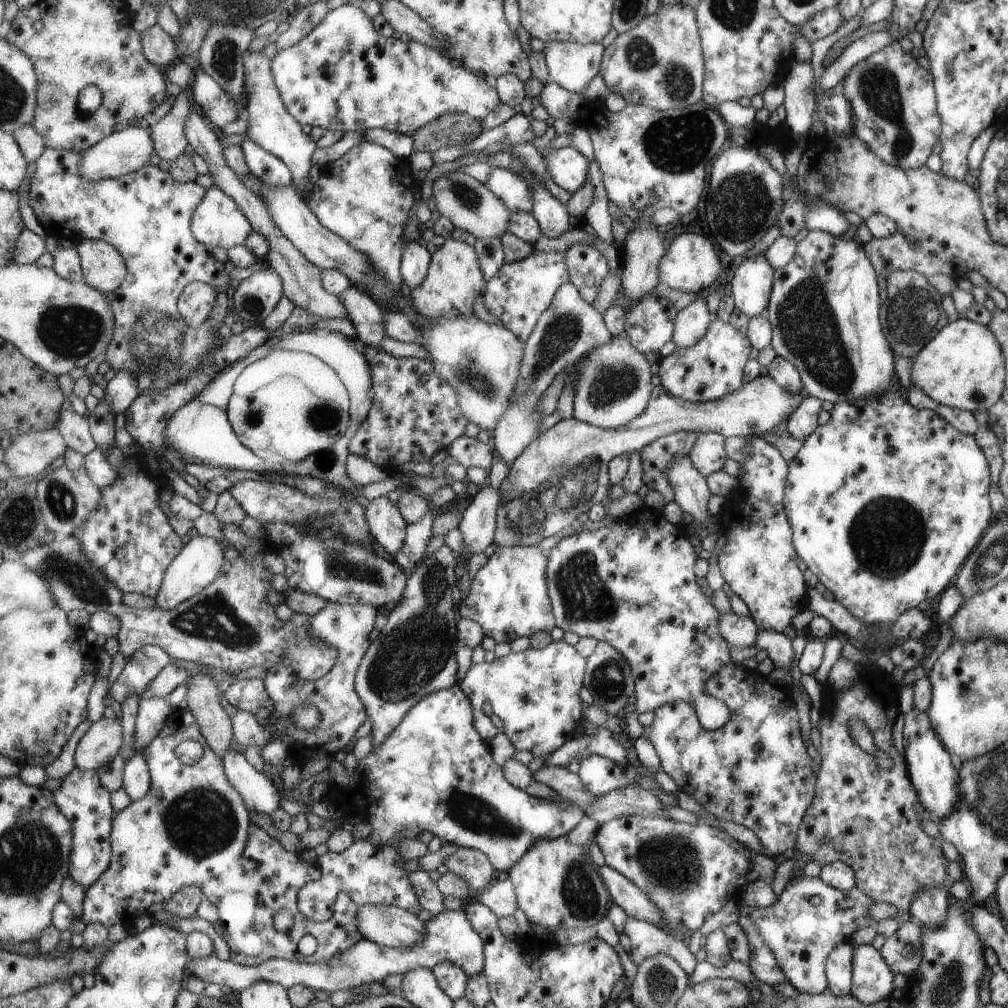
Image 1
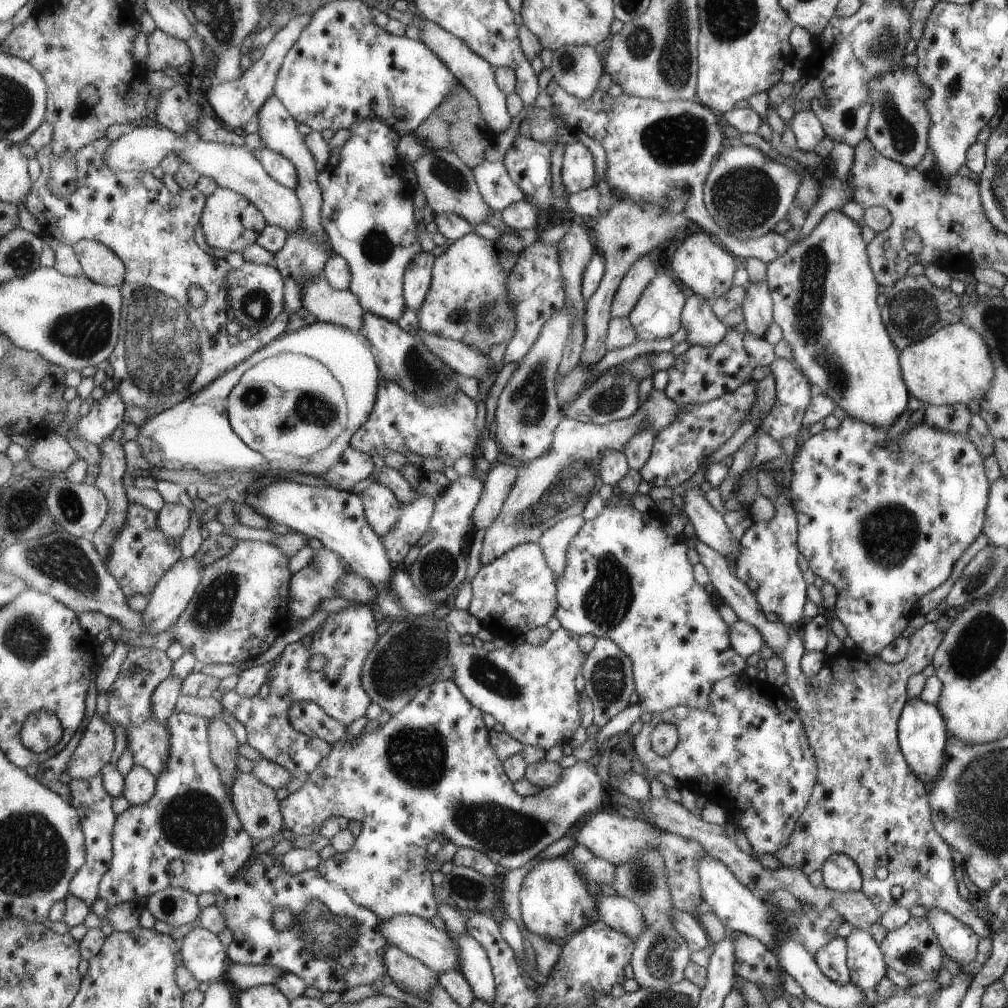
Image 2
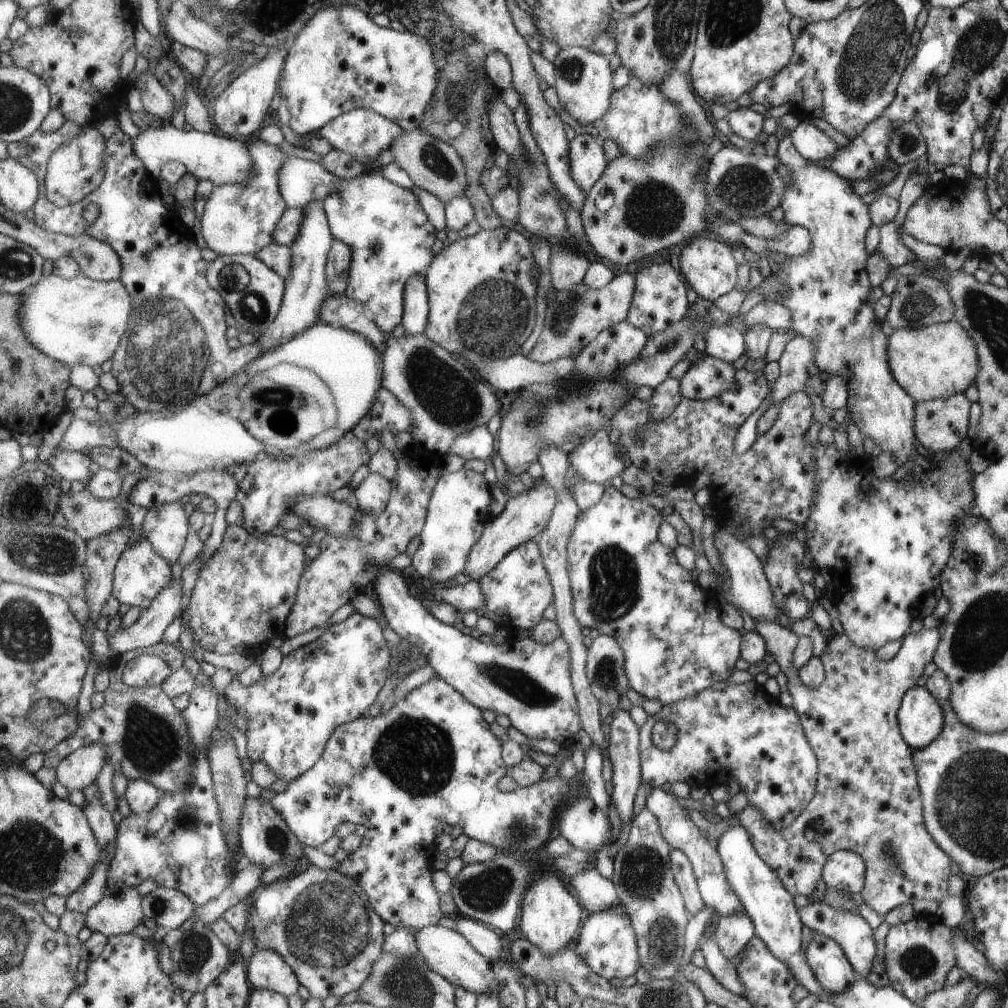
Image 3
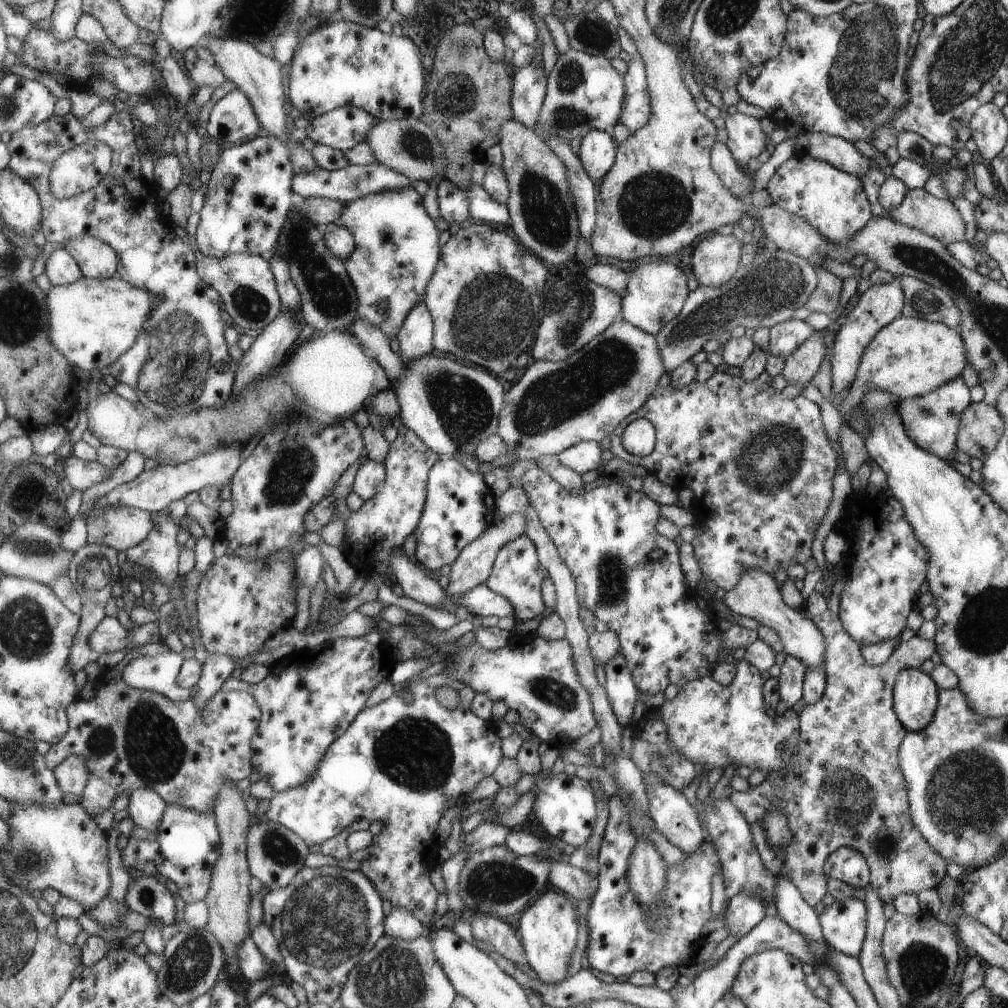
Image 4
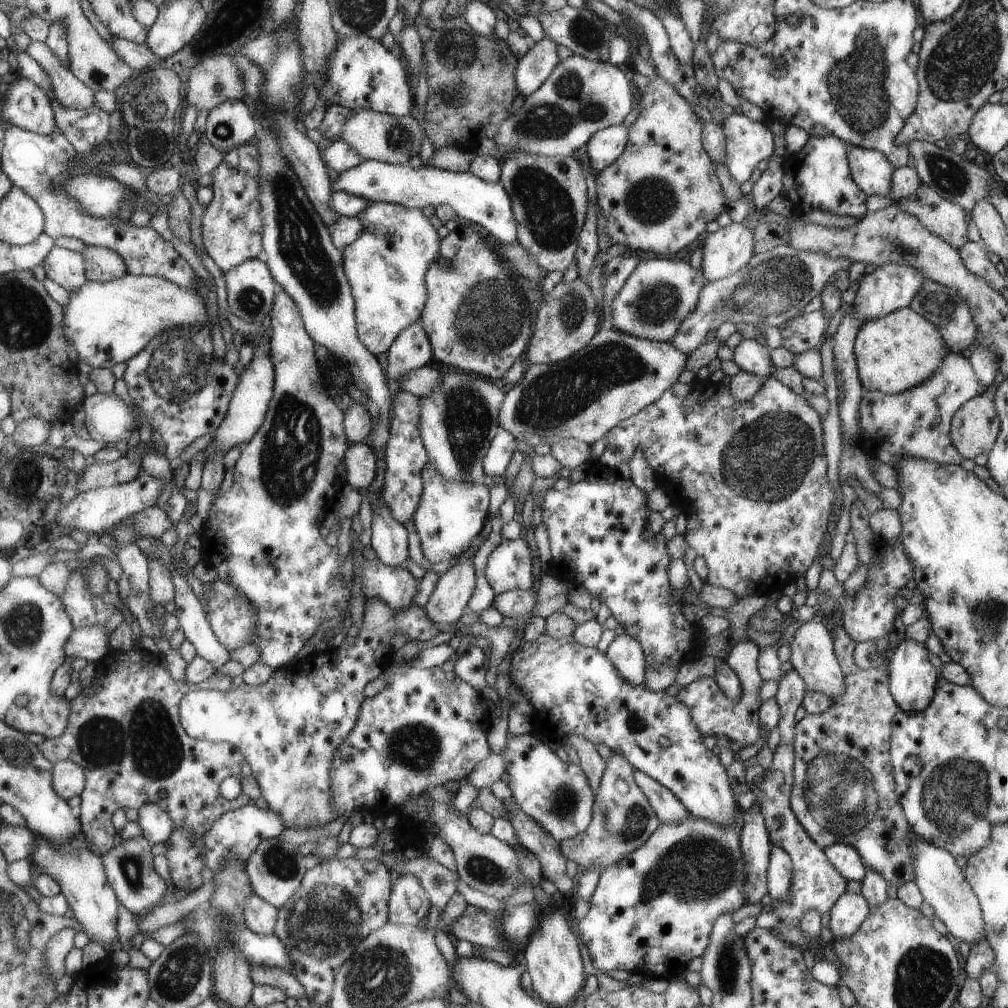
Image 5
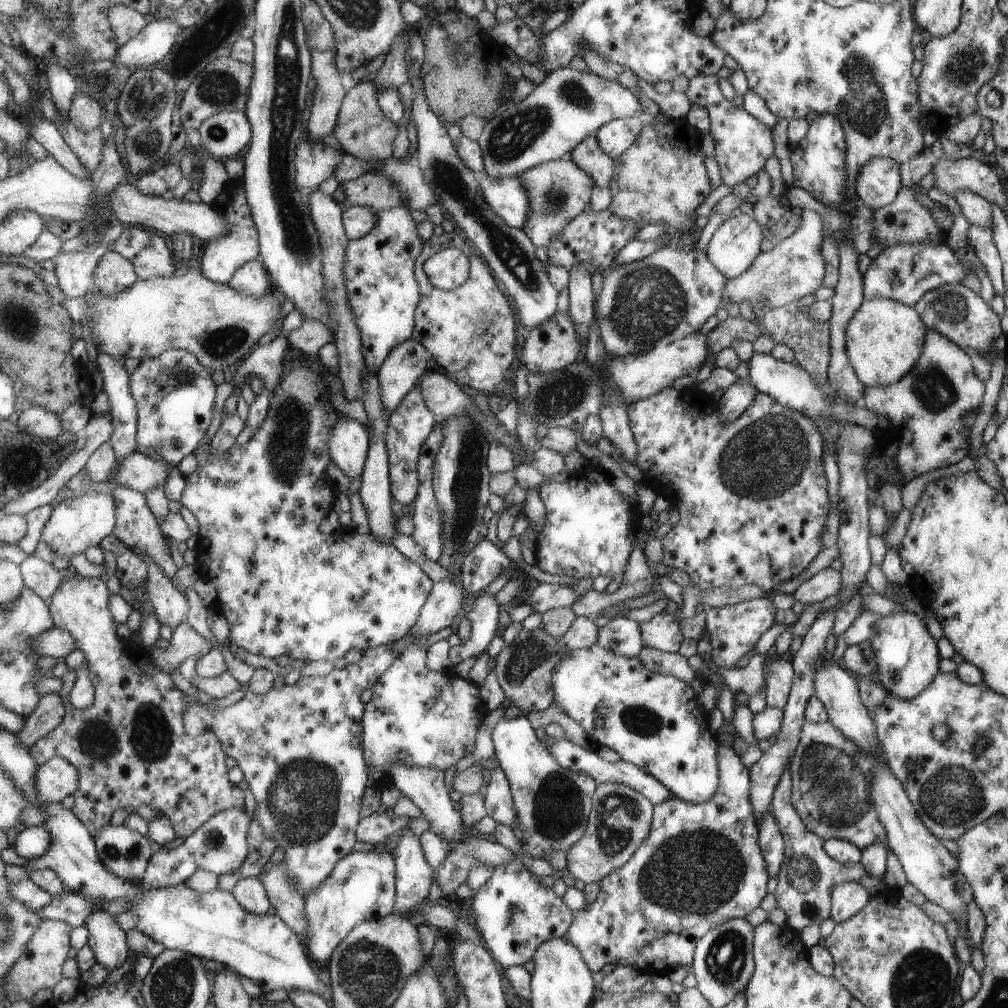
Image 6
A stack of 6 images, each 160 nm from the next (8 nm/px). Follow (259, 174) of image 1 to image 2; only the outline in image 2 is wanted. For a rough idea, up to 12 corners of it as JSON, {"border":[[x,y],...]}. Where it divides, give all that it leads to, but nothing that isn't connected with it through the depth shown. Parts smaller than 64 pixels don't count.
{"border":[[265,146],[250,153],[275,182],[294,190],[298,171]]}

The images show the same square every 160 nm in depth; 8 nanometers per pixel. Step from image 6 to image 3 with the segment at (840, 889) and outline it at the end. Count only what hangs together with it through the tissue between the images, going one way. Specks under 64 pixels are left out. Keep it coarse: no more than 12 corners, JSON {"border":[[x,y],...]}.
{"border":[[822,903],[797,909],[805,926],[838,942],[858,978],[874,964],[871,926]]}

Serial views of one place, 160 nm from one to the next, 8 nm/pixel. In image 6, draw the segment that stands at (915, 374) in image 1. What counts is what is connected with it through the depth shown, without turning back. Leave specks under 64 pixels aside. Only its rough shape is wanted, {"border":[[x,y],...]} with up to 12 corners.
{"border":[[861,302],[845,354],[864,387],[888,386],[922,354],[913,307]]}

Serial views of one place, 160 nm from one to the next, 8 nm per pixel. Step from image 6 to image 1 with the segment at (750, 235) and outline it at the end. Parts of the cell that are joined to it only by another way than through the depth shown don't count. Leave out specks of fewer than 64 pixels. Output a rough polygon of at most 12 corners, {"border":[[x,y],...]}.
{"border":[[681,234],[663,254],[661,287],[703,294],[719,262],[705,237]]}

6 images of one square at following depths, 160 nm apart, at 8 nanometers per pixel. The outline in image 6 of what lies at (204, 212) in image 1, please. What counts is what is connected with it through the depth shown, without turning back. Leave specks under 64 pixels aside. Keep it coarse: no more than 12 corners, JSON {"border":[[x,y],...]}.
{"border":[[233,179],[211,208],[229,232],[209,240],[198,258],[206,280],[226,284],[258,259],[258,231],[242,186]]}

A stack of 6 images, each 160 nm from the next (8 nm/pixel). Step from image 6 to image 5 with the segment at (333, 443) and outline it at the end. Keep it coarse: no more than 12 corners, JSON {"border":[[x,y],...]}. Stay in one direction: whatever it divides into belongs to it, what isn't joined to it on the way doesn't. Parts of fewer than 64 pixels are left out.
{"border":[[361,442],[346,450],[345,478],[365,492],[375,477],[374,452]]}

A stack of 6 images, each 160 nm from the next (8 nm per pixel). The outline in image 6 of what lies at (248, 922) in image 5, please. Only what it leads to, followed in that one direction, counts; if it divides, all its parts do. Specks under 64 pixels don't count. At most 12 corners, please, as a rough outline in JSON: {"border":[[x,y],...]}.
{"border":[[258,875],[239,879],[230,894],[247,912],[270,903]]}

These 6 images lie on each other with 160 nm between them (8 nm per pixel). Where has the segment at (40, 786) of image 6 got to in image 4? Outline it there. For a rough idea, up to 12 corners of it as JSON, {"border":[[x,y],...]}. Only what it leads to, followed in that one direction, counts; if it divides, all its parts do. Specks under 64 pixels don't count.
{"border":[[85,758],[54,769],[65,795],[82,797],[90,782]]}

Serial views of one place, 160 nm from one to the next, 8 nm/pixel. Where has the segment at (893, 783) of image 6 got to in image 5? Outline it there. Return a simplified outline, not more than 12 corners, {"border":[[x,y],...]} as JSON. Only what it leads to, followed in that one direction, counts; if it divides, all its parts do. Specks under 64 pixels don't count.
{"border":[[911,830],[913,882],[954,942],[986,939],[955,857]]}

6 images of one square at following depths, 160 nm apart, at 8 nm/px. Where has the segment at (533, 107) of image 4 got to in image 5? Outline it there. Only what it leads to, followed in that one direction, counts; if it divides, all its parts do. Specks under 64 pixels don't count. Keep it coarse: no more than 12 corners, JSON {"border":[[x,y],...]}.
{"border":[[543,36],[518,60],[518,94],[529,97],[560,61]]}

